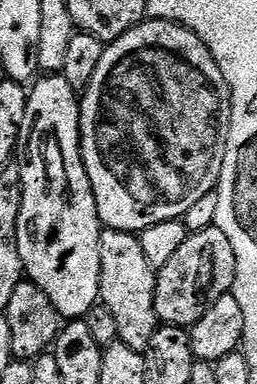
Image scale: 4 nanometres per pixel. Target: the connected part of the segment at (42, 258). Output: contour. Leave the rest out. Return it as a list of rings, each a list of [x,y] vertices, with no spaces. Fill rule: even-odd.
[[[43,75],[34,82],[33,88],[27,94],[27,106],[23,112],[22,128],[25,130],[25,140],[21,145],[21,153],[23,149],[23,158],[17,162],[19,171],[19,187],[22,189],[21,203],[19,204],[19,218],[17,219],[17,247],[19,254],[23,260],[23,272],[37,287],[41,287],[41,291],[45,291],[45,295],[49,295],[49,303],[53,303],[53,307],[63,319],[83,319],[86,318],[87,312],[95,308],[99,301],[99,280],[101,279],[101,251],[99,250],[99,240],[103,234],[101,222],[99,220],[99,212],[97,211],[97,203],[93,195],[93,187],[89,183],[89,175],[85,171],[85,163],[83,162],[82,147],[80,145],[79,136],[79,111],[80,98],[77,91],[73,87],[69,87],[69,83],[62,75]]]

